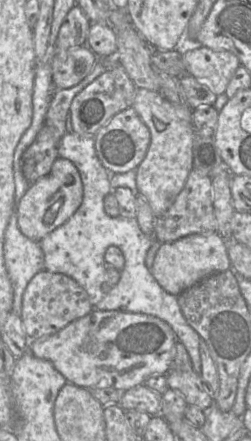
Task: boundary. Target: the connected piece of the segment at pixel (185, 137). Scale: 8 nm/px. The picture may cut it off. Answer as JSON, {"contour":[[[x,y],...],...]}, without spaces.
{"contour":[[[137,88],[132,107],[146,124],[151,135],[146,156],[136,168],[136,184],[157,217],[172,205],[193,169],[193,109],[176,106],[160,92],[145,88]]]}

